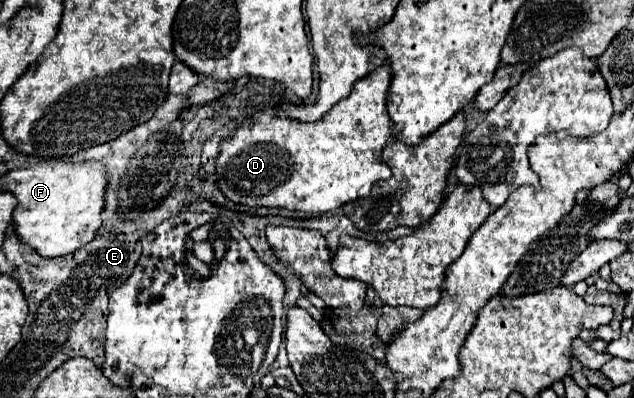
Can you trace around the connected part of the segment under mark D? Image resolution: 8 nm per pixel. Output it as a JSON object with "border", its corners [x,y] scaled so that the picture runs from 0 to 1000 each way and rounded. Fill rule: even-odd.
{"border":[[[612,163],[571,193],[558,209],[555,234],[530,259],[505,304],[476,309],[442,289],[432,274],[404,279],[369,334],[347,354],[347,384],[341,394],[341,460],[350,490],[388,520],[442,520],[457,530],[479,530],[505,540],[539,520],[543,510],[580,495],[587,465],[599,450],[615,450],[618,430],[603,405],[603,369],[618,359],[618,304],[609,284],[609,234],[615,219]]]}

